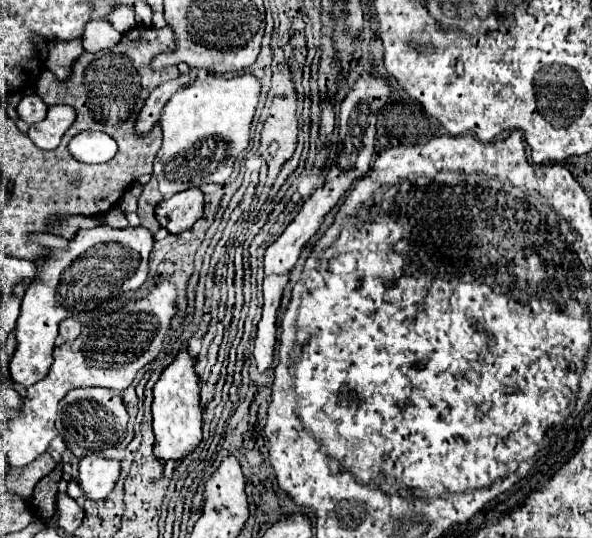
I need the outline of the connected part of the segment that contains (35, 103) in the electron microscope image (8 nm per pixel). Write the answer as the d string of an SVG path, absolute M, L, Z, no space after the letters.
M33 93L33 95L25 95L19 105L17 105L17 113L21 119L25 119L27 123L37 123L41 119L45 119L47 115L47 105L43 103L43 99Z

